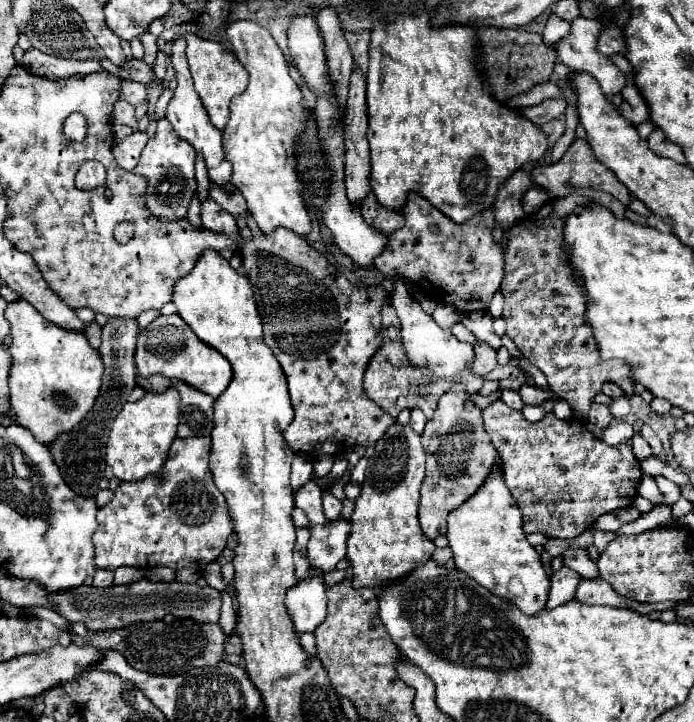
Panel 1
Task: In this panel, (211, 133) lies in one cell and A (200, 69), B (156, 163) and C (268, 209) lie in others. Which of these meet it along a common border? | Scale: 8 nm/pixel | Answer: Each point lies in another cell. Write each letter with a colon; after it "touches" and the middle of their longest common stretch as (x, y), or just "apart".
A: touches (194, 87)
B: touches (178, 134)
C: touches (226, 157)

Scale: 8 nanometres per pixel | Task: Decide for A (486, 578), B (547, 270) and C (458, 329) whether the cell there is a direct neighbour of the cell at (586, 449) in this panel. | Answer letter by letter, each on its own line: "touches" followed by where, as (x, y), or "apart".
A: touches (513, 497)
B: touches (580, 419)
C: apart

